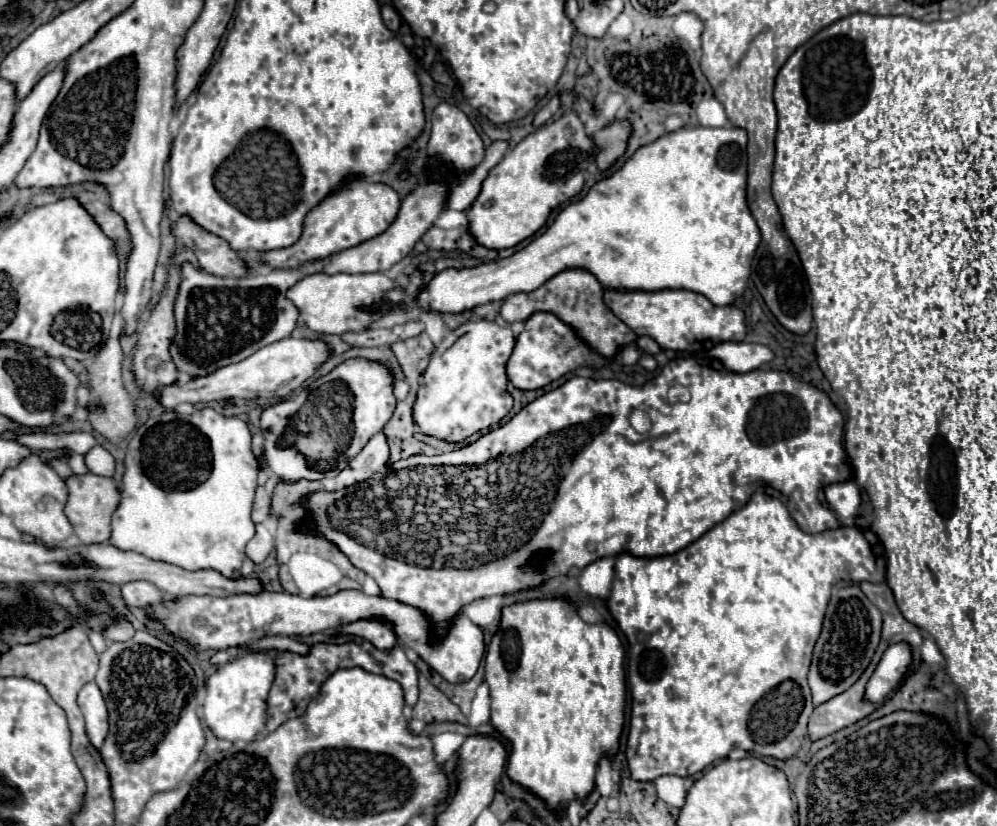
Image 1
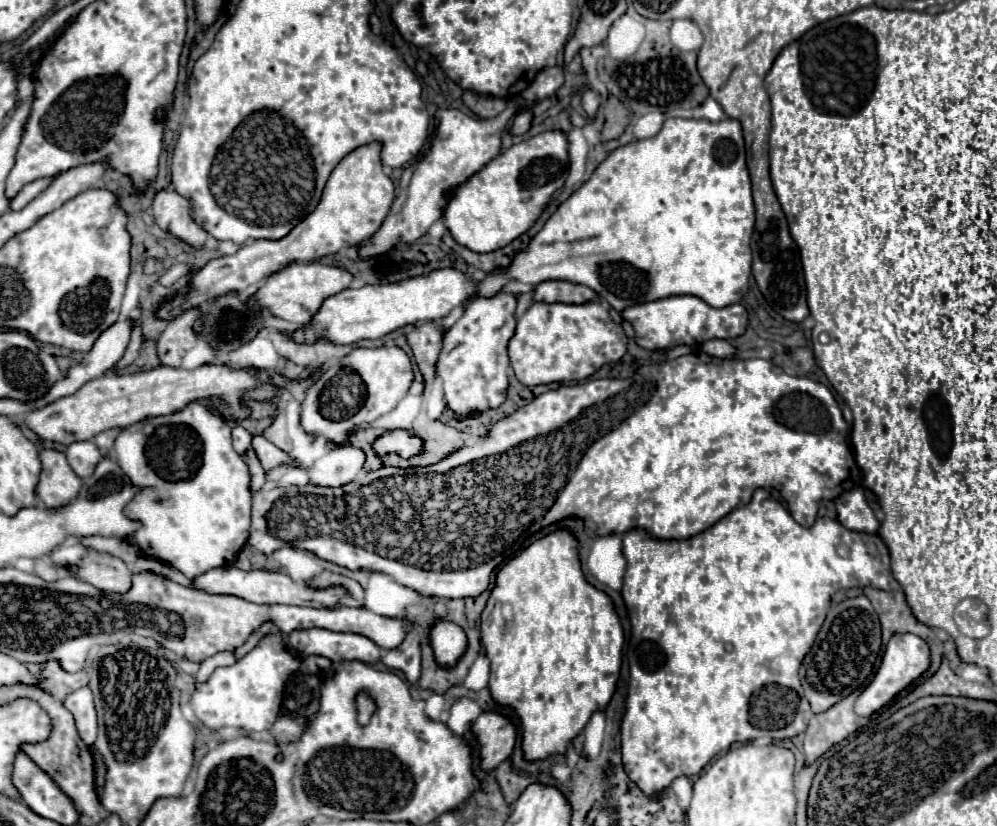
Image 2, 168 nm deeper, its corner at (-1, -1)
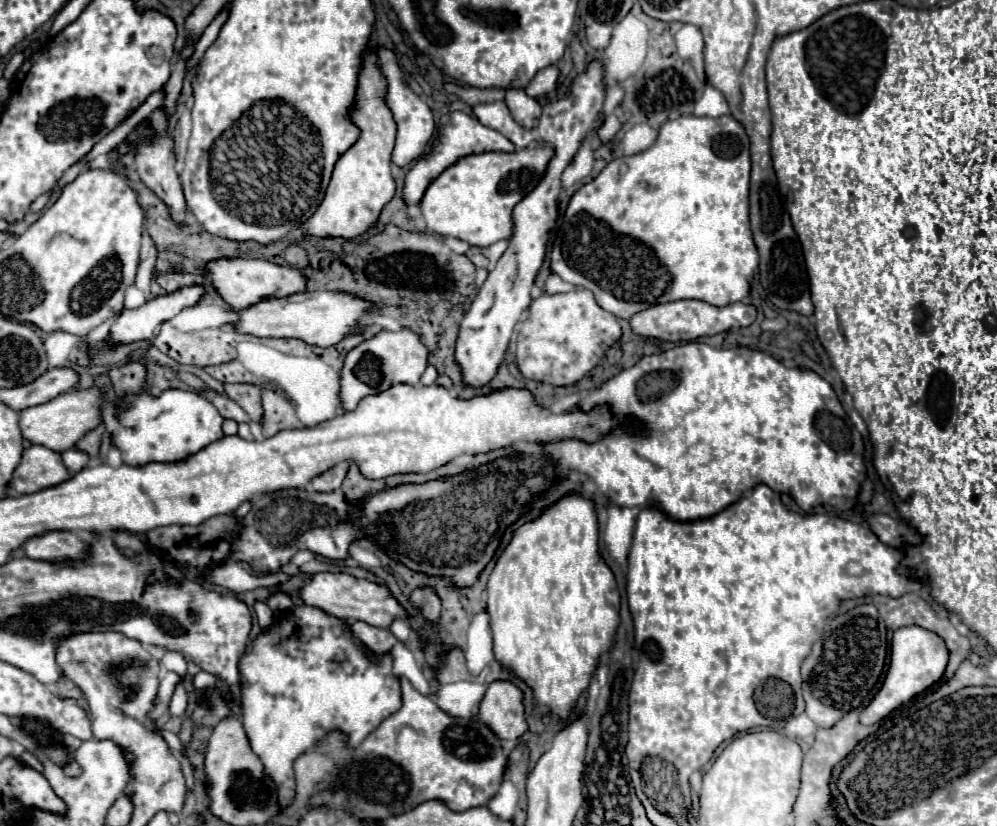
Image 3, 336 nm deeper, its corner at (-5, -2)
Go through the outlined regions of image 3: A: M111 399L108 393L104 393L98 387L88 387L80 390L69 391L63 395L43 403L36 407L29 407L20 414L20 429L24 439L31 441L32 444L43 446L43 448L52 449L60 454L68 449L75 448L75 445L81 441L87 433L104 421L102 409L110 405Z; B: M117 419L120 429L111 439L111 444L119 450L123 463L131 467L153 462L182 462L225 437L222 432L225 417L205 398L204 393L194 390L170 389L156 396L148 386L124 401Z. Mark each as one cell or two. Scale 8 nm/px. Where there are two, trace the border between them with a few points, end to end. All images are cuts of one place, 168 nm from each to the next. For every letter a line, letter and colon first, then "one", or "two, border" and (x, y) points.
A: one
B: one

